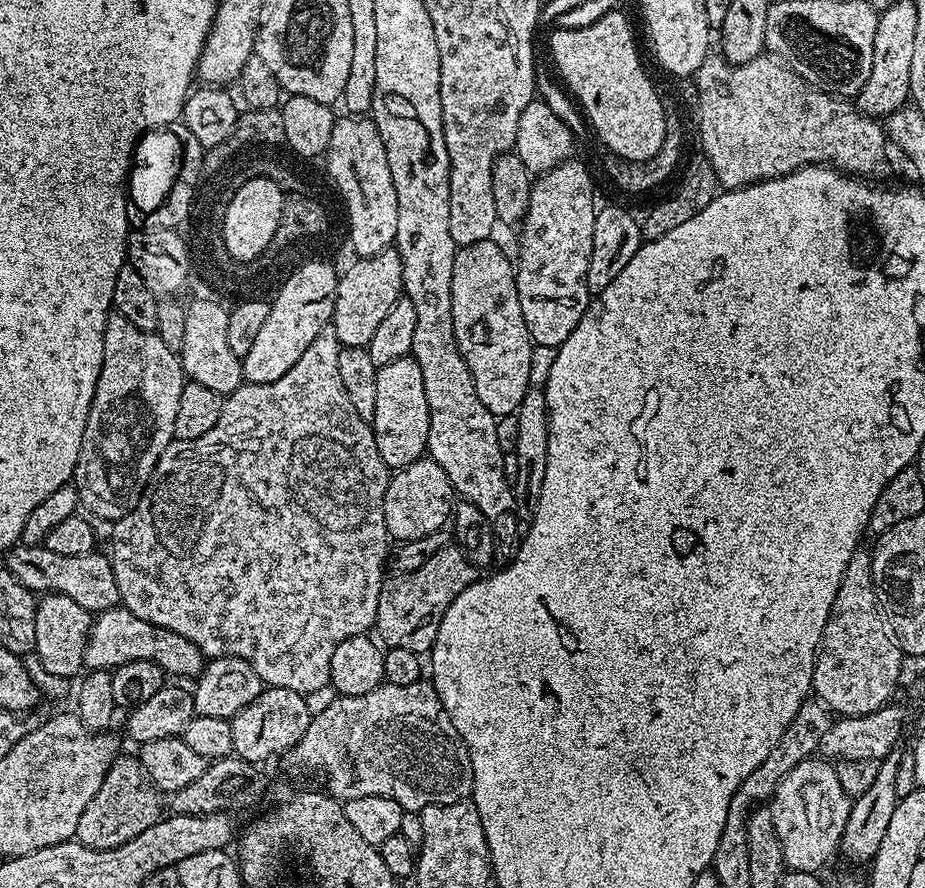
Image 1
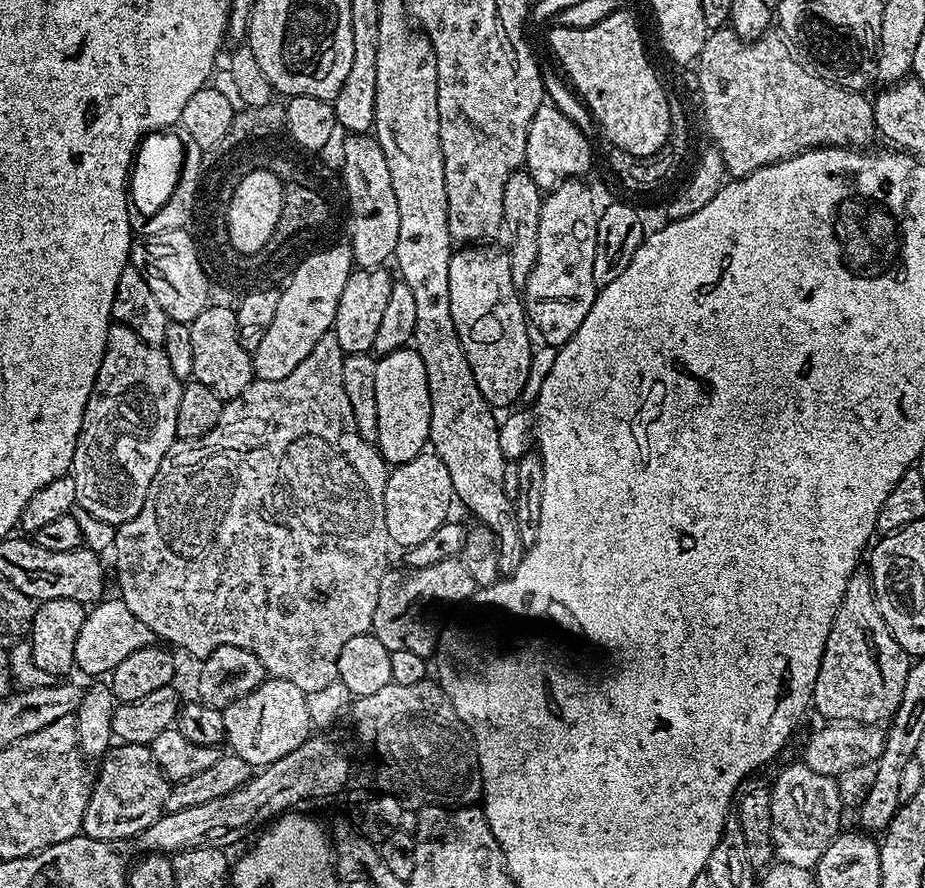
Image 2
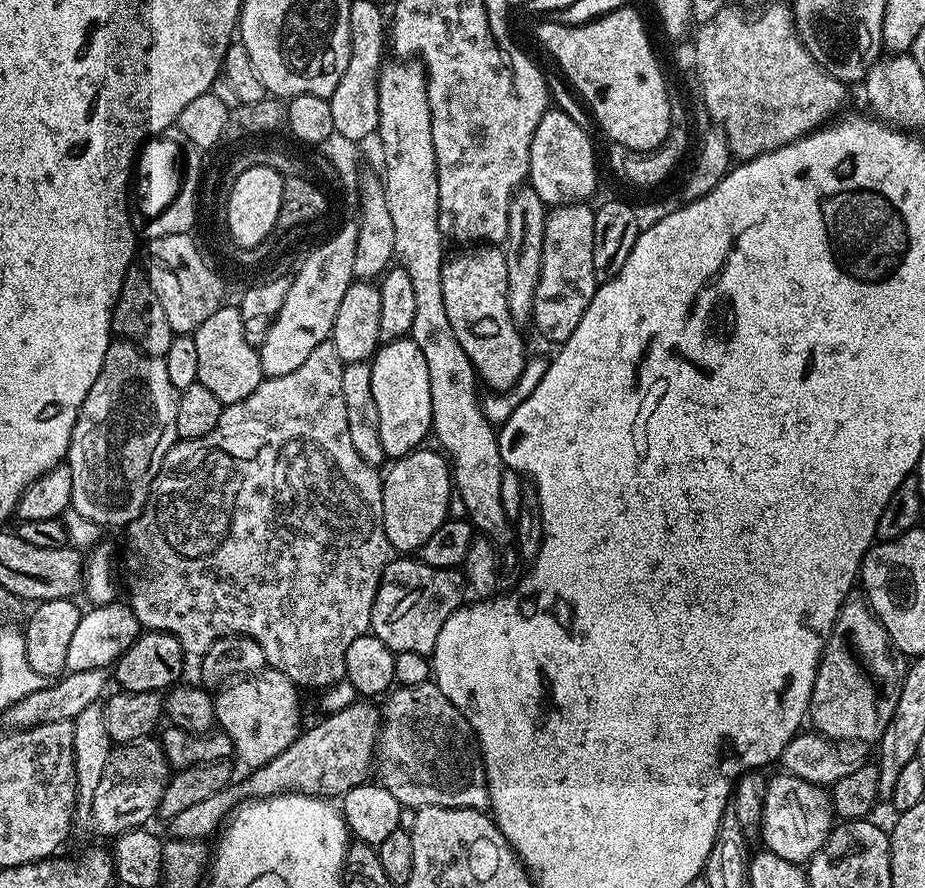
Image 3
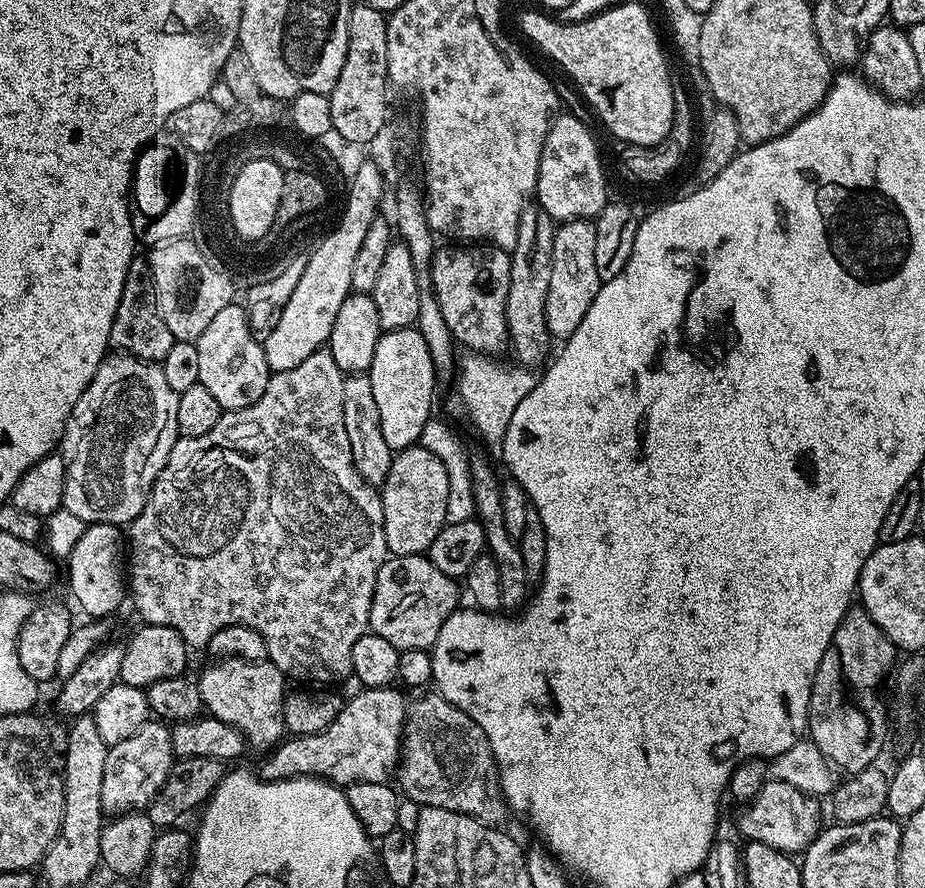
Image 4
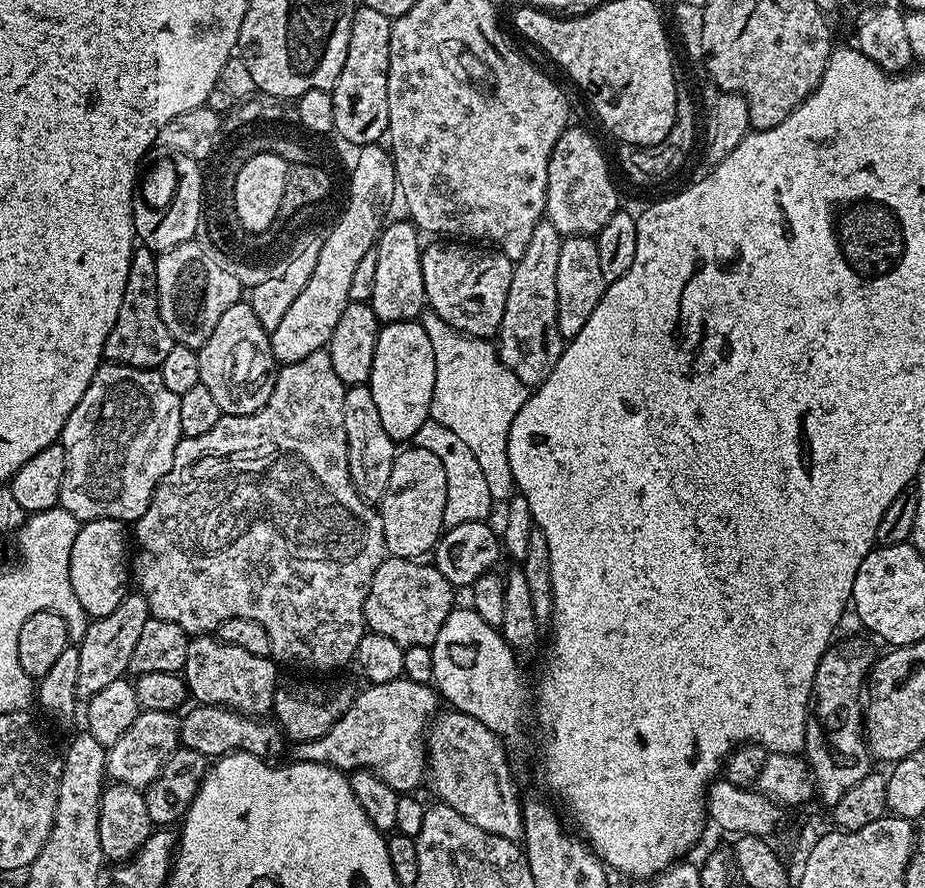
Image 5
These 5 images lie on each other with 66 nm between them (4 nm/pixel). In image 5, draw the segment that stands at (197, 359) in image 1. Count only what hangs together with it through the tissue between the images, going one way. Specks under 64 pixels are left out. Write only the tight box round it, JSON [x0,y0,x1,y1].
[198,302,278,416]

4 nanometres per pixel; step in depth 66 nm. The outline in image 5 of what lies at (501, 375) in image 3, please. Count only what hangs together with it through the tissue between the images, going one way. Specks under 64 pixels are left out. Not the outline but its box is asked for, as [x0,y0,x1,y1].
[420,238,514,337]

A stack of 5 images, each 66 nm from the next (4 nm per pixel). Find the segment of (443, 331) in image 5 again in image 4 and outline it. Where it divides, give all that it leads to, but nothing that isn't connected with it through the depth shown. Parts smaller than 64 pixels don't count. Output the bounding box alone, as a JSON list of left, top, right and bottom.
[454,354,538,448]

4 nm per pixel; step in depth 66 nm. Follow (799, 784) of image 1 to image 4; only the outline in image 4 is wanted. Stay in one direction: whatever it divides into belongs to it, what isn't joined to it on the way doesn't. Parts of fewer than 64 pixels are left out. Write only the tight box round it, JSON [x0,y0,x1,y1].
[736,778,822,855]

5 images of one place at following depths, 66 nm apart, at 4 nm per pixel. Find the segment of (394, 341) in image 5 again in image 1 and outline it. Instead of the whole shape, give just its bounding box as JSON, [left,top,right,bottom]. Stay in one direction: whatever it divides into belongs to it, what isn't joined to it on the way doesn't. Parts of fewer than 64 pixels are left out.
[370,356,430,470]

